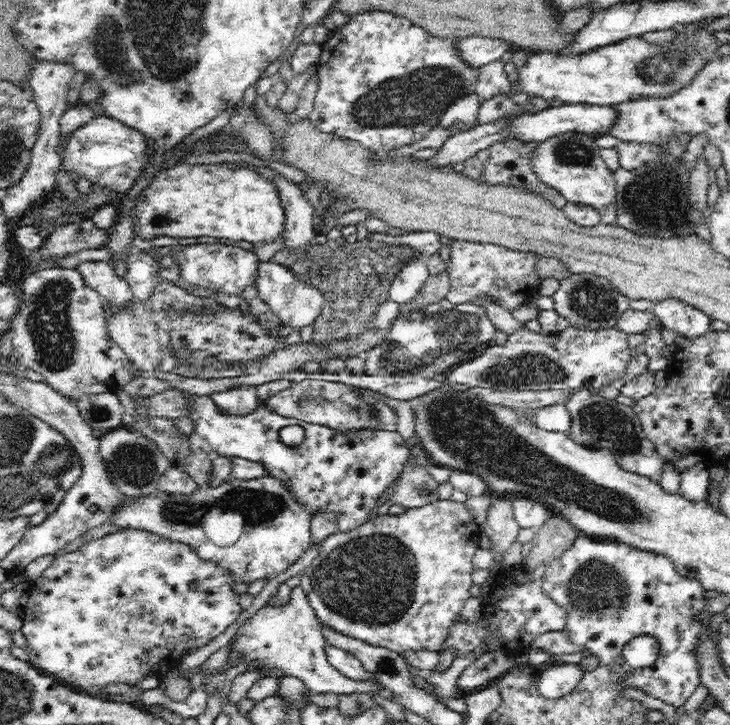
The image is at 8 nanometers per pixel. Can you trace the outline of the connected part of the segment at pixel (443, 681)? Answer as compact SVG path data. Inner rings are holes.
M456 658L452 662L450 670L446 670L444 674L431 674L429 671L418 671L414 668L411 669L411 672L432 681L434 690L437 693L435 699L442 704L448 704L448 700L454 700L454 698L461 696L456 688L457 678L470 662L472 660L467 658Z

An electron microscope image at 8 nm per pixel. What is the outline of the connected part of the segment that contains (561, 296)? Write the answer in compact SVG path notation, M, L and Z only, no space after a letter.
M571 274L560 281L558 290L553 294L555 309L570 324L600 330L618 327L625 310L630 308L631 298L624 294L610 279L598 274Z

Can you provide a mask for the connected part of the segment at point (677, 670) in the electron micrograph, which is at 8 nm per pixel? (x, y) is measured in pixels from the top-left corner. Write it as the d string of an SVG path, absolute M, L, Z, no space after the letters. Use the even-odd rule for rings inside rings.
M582 534L568 551L551 562L544 574L544 581L544 591L548 591L561 606L568 608L569 620L566 629L570 631L570 637L582 646L582 649L589 650L589 654L598 656L600 662L614 665L618 671L625 671L628 663L623 662L624 658L621 656L626 644L632 638L642 635L656 638L659 642L658 658L650 666L637 669L636 674L628 676L630 685L636 685L636 688L676 708L682 706L700 686L701 678L695 661L694 643L698 633L702 628L708 627L708 623L696 620L695 616L704 608L707 600L704 600L700 585L695 580L680 578L663 556L640 551L625 543L602 542Z

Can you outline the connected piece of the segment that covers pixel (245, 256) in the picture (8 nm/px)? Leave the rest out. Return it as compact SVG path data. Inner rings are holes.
M198 243L181 246L180 252L172 251L173 262L177 263L181 275L192 286L212 288L214 292L239 295L252 282L256 282L259 260L249 250L220 243Z

